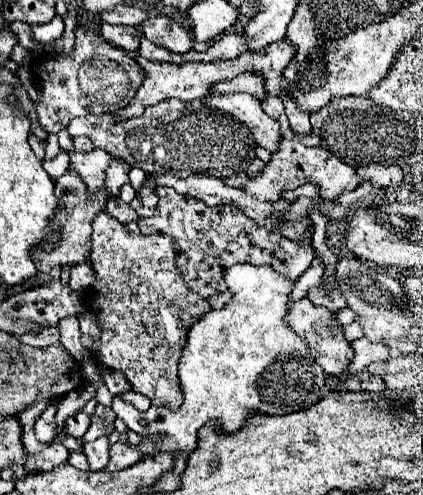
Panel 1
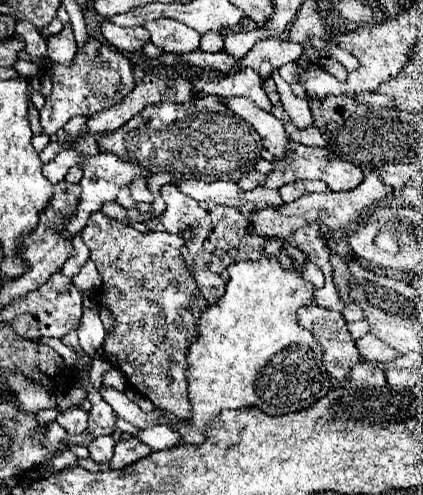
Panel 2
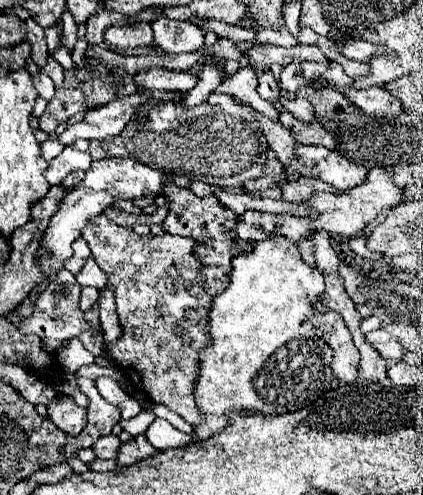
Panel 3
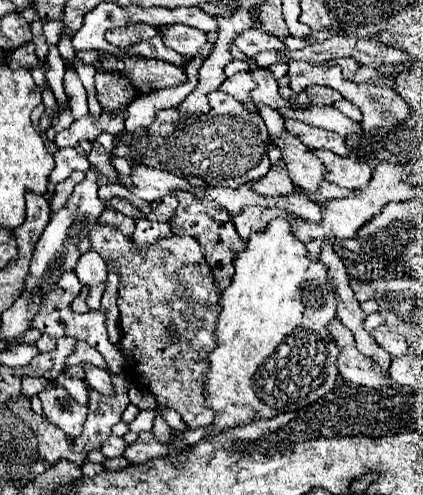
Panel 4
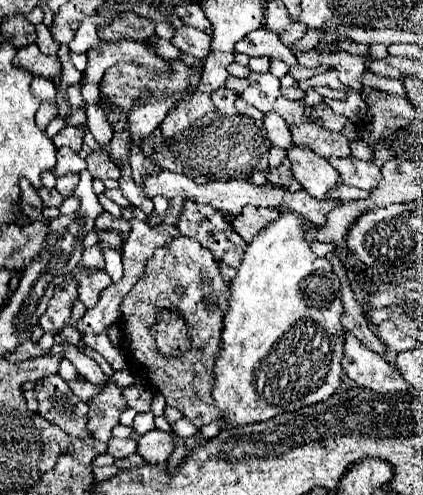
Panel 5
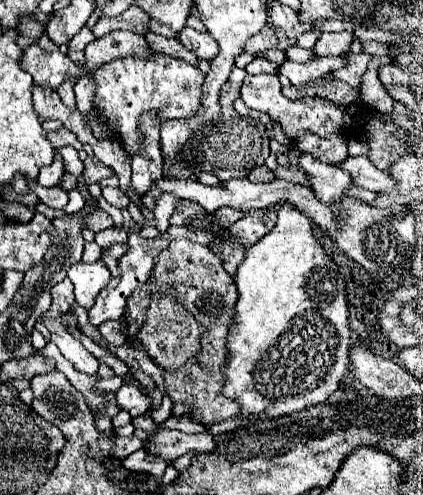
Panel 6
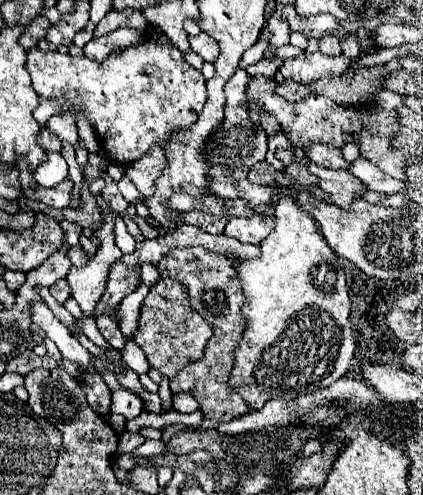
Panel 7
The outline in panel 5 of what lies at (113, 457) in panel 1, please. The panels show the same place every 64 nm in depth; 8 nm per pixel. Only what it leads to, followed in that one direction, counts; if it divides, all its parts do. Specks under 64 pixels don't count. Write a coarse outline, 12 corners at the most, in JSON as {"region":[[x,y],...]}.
{"region":[[152,430],[140,436],[136,454],[150,464],[166,464],[176,440],[188,448],[200,444],[194,436]]}

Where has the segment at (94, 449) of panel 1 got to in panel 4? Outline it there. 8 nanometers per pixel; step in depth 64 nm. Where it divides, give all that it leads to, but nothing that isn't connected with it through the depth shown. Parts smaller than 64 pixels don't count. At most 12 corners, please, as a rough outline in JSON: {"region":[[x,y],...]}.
{"region":[[108,436],[100,452],[106,458],[122,456],[126,442],[118,436]]}

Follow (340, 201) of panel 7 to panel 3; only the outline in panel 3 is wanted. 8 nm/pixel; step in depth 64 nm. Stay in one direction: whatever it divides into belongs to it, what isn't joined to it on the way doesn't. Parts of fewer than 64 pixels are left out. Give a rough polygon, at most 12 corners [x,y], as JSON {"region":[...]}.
{"region":[[256,114],[256,122],[282,164],[294,158],[294,138],[280,120]]}

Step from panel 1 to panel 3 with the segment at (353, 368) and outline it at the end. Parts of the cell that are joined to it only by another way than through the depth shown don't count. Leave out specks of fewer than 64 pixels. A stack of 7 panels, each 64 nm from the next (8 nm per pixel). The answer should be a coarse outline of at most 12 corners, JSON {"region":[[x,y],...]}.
{"region":[[384,330],[366,342],[386,360],[400,360],[404,348]]}

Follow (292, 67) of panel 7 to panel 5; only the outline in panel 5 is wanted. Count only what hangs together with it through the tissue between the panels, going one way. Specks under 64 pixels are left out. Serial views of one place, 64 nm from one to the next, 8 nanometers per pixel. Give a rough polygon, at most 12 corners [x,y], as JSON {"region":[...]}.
{"region":[[328,66],[318,68],[290,68],[294,80],[306,80],[320,72],[326,72]]}

